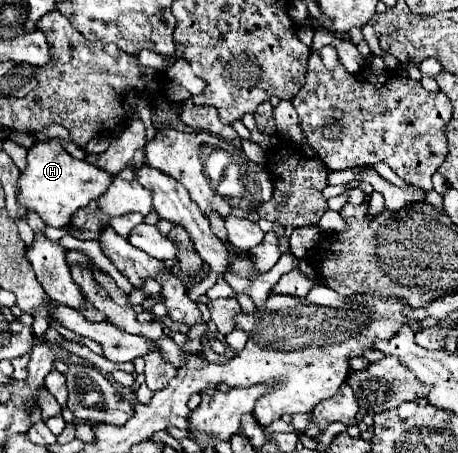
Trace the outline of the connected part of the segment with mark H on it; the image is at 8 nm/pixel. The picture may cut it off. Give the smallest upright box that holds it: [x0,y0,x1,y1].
[18,138,112,228]

